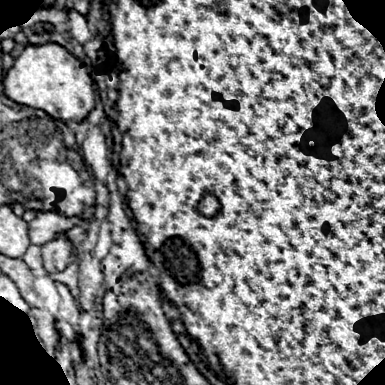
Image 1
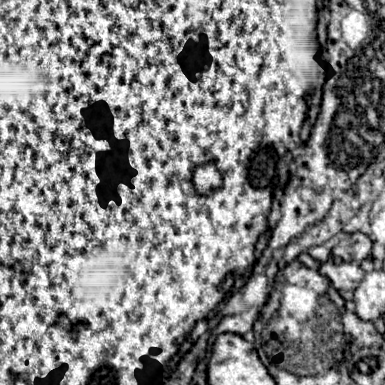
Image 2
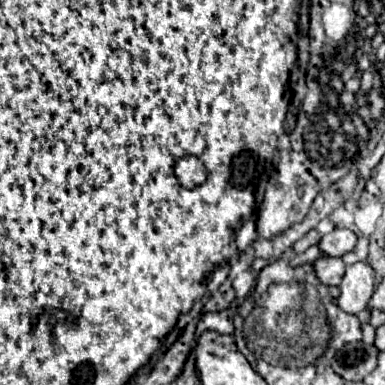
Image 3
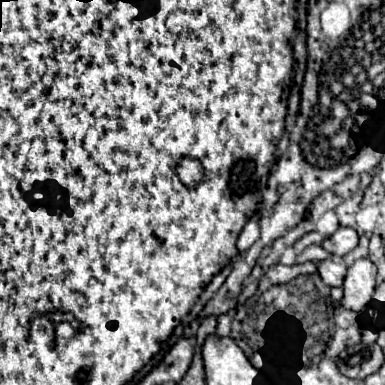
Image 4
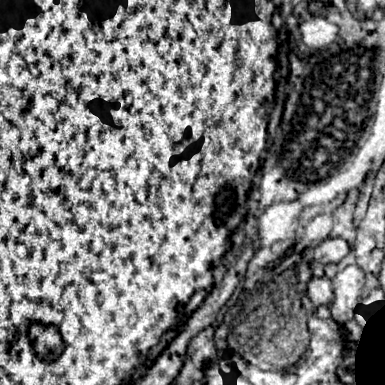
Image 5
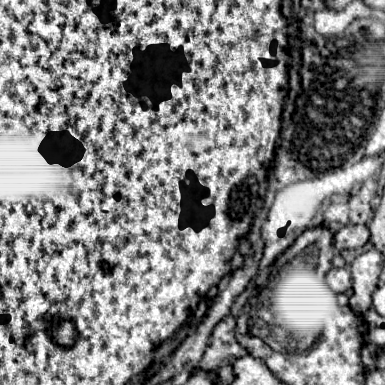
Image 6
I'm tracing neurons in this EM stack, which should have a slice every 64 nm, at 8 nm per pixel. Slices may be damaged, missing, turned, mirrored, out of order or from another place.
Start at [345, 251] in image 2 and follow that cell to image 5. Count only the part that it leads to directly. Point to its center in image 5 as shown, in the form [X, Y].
[333, 250]

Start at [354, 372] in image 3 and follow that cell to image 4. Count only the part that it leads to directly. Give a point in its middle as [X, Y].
[356, 362]

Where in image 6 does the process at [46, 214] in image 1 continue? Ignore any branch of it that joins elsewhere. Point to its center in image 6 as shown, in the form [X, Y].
[338, 280]

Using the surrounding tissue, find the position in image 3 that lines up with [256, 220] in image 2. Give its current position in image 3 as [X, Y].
[239, 213]

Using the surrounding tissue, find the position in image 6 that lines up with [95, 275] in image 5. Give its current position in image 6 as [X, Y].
[112, 266]

